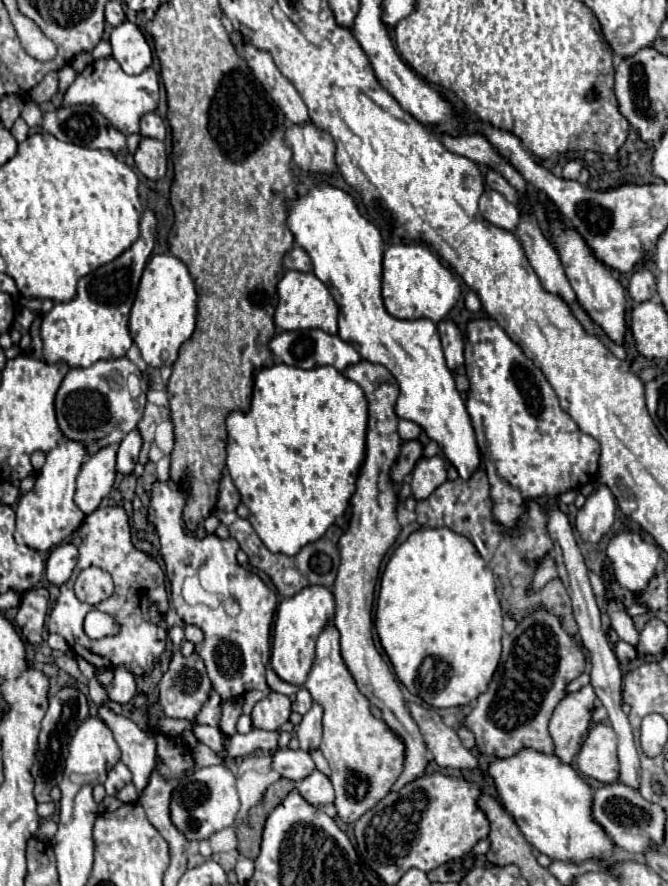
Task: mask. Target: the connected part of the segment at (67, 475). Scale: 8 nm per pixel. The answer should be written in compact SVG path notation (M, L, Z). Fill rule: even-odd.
M66 440L64 444L60 442L46 454L46 464L40 468L40 476L36 476L34 488L16 504L16 532L22 536L22 542L26 546L38 552L48 552L64 538L68 538L84 520L84 512L74 502L76 478L80 474L84 458L86 448L76 440Z

